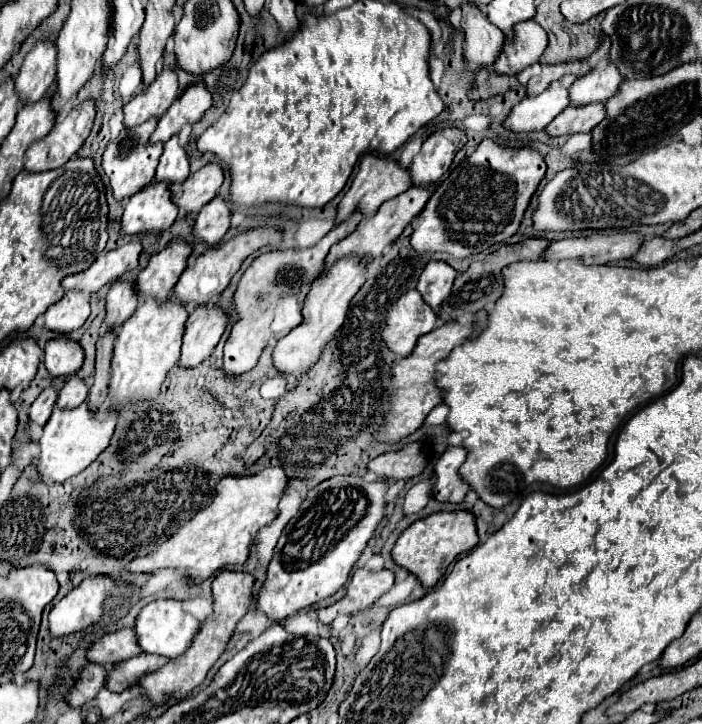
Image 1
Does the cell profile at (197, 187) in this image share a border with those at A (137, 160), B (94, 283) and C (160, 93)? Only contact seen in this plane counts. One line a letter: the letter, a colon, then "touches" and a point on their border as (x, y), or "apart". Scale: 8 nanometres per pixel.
A: apart
B: apart
C: apart

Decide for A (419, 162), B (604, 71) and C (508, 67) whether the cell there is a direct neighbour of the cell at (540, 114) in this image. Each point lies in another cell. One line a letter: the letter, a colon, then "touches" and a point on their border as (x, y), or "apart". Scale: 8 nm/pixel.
A: apart
B: touches (569, 91)
C: apart

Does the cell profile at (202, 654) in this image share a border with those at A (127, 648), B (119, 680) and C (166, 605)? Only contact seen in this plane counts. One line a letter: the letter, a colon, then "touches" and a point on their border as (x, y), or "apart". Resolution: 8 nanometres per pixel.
A: apart
B: touches (151, 672)
C: touches (190, 644)

